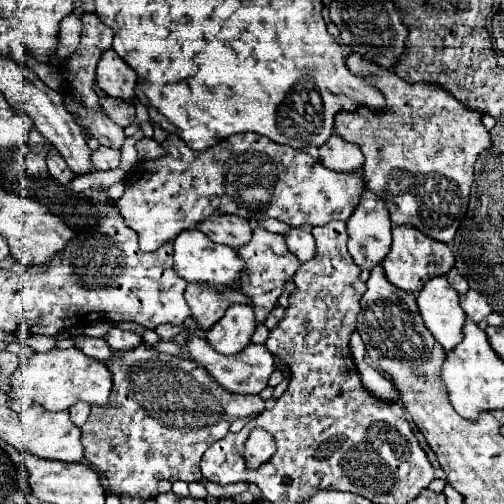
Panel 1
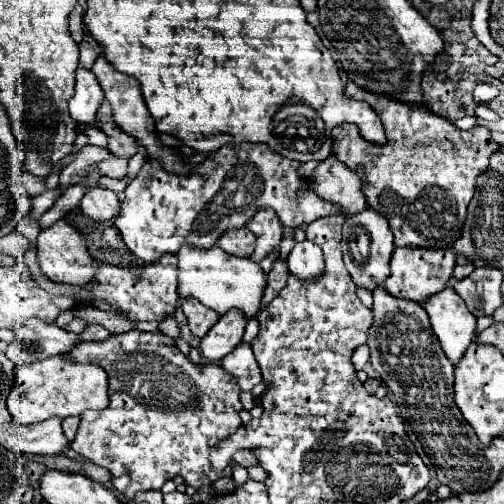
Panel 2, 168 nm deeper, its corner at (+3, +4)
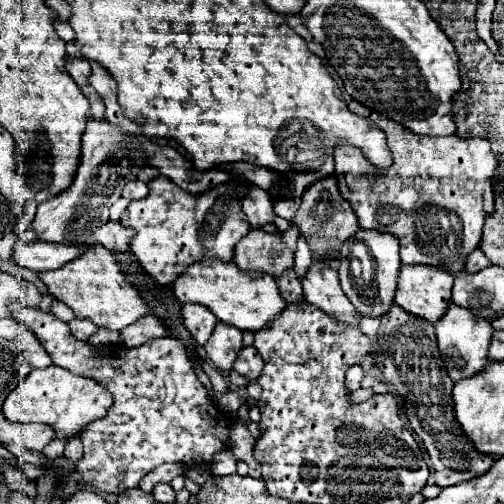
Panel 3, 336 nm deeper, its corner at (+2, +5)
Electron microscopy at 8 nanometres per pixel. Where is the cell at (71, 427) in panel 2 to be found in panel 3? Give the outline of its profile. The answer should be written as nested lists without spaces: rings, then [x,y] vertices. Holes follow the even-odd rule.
[[[77,434],[77,438],[71,438],[71,442],[65,444],[65,452],[63,452],[71,462],[77,462],[83,456],[83,442]]]

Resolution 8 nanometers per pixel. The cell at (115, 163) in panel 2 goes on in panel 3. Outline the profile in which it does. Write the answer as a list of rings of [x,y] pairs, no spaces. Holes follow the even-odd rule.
[[[129,180],[125,184],[125,190],[123,190],[123,196],[127,200],[135,200],[135,198],[145,198],[147,194],[147,184],[141,182],[141,180]]]

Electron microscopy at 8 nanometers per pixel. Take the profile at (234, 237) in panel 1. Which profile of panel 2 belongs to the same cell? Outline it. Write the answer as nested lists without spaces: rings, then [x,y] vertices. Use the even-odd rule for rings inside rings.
[[[242,227],[236,231],[228,231],[228,235],[220,237],[218,247],[234,257],[250,257],[256,247],[256,237],[252,235],[252,231]]]

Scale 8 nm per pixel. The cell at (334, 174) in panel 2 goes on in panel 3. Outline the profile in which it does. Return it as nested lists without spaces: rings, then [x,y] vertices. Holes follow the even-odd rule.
[[[331,174],[331,176],[325,176],[317,182],[313,182],[301,196],[301,206],[299,210],[295,212],[293,216],[293,222],[299,226],[301,234],[307,236],[309,240],[309,246],[315,254],[315,258],[323,258],[327,260],[331,254],[339,254],[339,248],[341,248],[341,242],[349,236],[355,234],[355,230],[359,228],[359,222],[357,222],[357,216],[353,214],[353,208],[349,206],[349,202],[345,202],[345,198],[341,196],[339,192],[339,186],[337,186],[337,176]]]

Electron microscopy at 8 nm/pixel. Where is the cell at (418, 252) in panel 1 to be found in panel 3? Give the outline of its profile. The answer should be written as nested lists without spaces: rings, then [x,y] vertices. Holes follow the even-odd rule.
[[[403,264],[399,274],[399,284],[397,284],[397,294],[395,294],[395,304],[429,322],[437,322],[445,314],[451,302],[451,288],[453,288],[453,274],[445,274],[445,270],[435,270],[435,266],[429,268],[429,266]]]

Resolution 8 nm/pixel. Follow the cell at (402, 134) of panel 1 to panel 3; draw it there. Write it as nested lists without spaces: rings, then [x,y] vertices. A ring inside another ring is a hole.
[[[351,100],[349,110],[371,118],[385,134],[393,164],[387,170],[351,170],[351,156],[343,156],[343,146],[335,146],[335,174],[345,178],[351,192],[343,192],[351,202],[359,226],[389,232],[399,238],[403,264],[427,264],[453,274],[465,268],[465,258],[481,242],[487,214],[493,210],[493,170],[497,156],[487,138],[419,136],[391,122],[385,114],[365,110]],[[395,206],[399,210],[395,210]],[[441,208],[441,210],[425,210]]]

